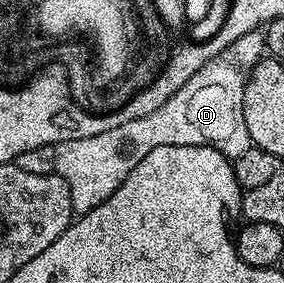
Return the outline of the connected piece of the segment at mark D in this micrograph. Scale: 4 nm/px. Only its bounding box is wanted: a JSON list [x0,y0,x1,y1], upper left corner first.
[53,31,266,214]

